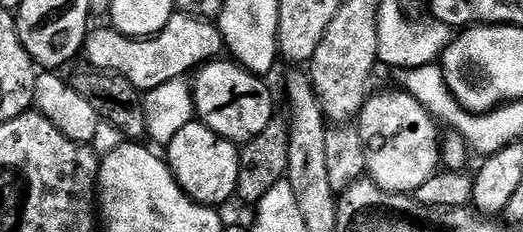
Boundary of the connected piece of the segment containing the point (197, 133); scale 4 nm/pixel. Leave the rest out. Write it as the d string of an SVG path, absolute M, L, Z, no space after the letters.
M189 121L170 141L164 149L164 160L174 173L178 186L193 201L202 205L222 207L229 197L233 198L237 191L237 177L240 175L241 159L239 146L227 137L216 135L201 121Z

